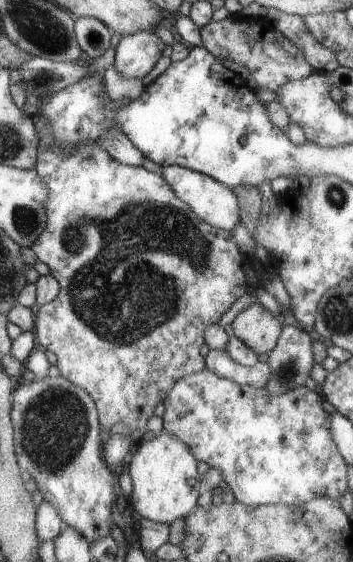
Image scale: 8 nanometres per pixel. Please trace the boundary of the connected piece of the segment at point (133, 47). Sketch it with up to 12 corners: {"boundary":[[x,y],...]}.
{"boundary":[[154,31],[124,36],[114,69],[142,80],[164,47]]}

